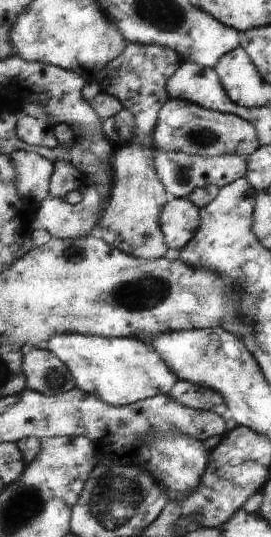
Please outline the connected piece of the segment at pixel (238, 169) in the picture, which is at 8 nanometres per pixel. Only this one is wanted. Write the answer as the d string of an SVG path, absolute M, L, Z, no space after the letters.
M160 150L154 157L160 181L172 198L188 198L198 188L216 184L224 187L243 178L249 171L249 156L224 154L216 157L190 155L184 152L167 152Z

